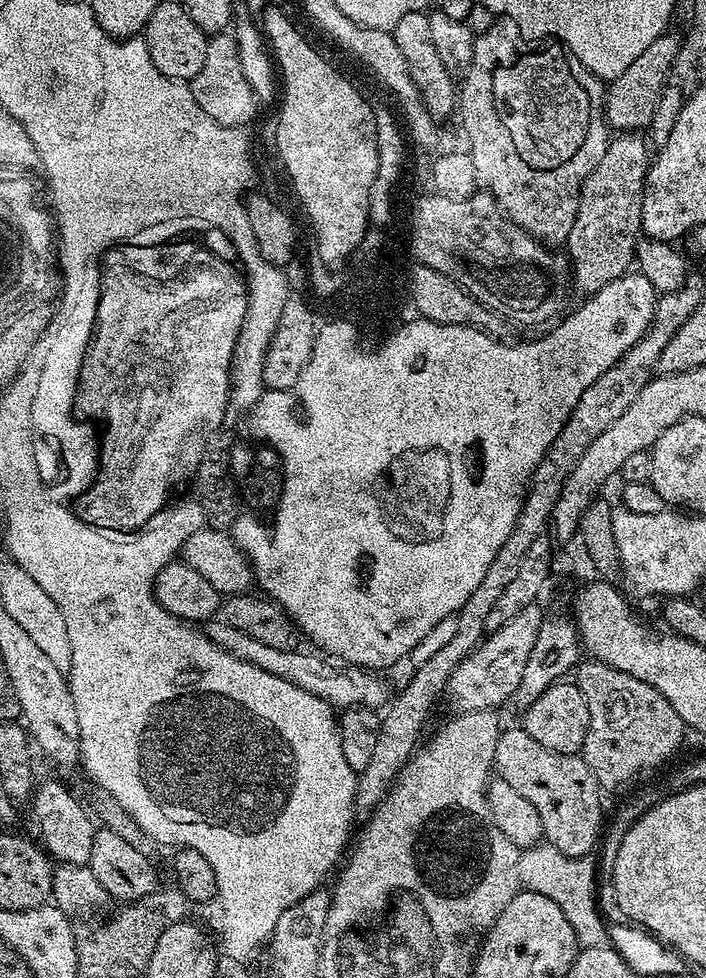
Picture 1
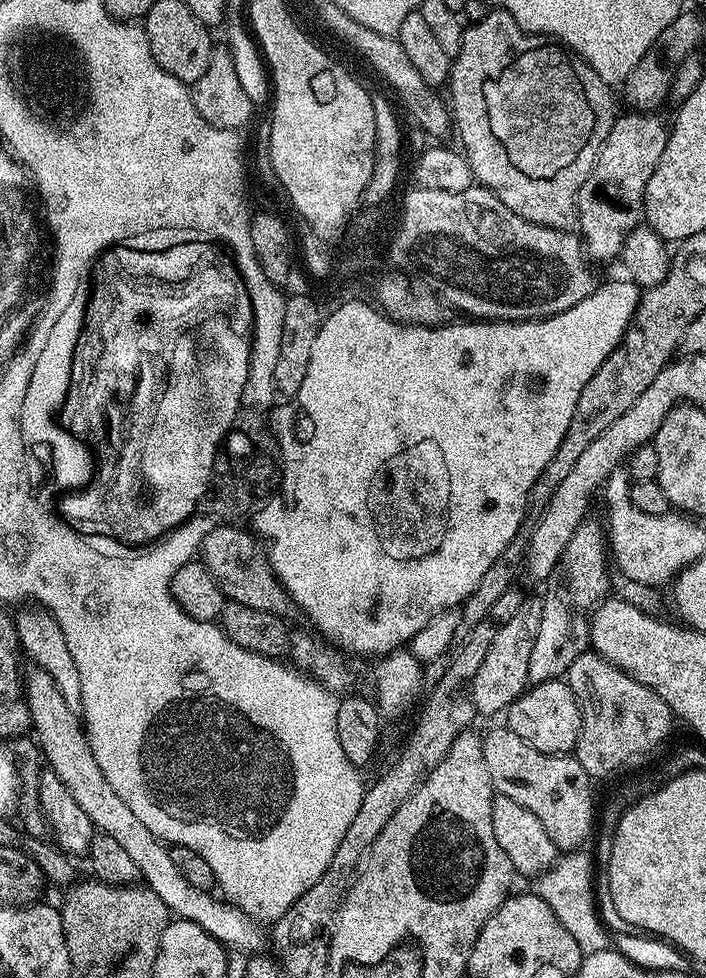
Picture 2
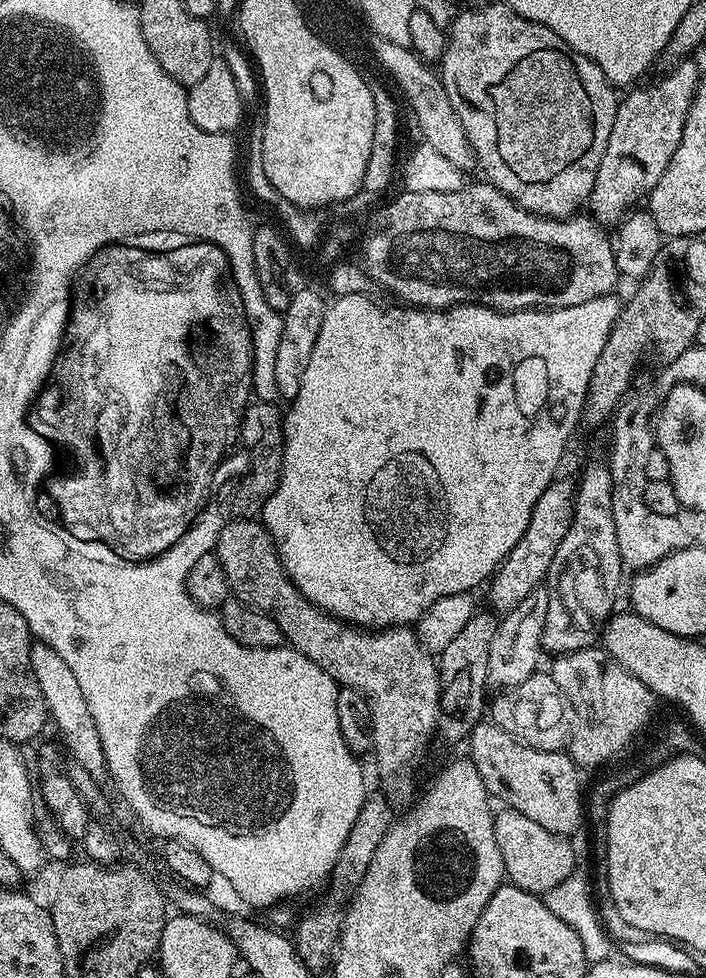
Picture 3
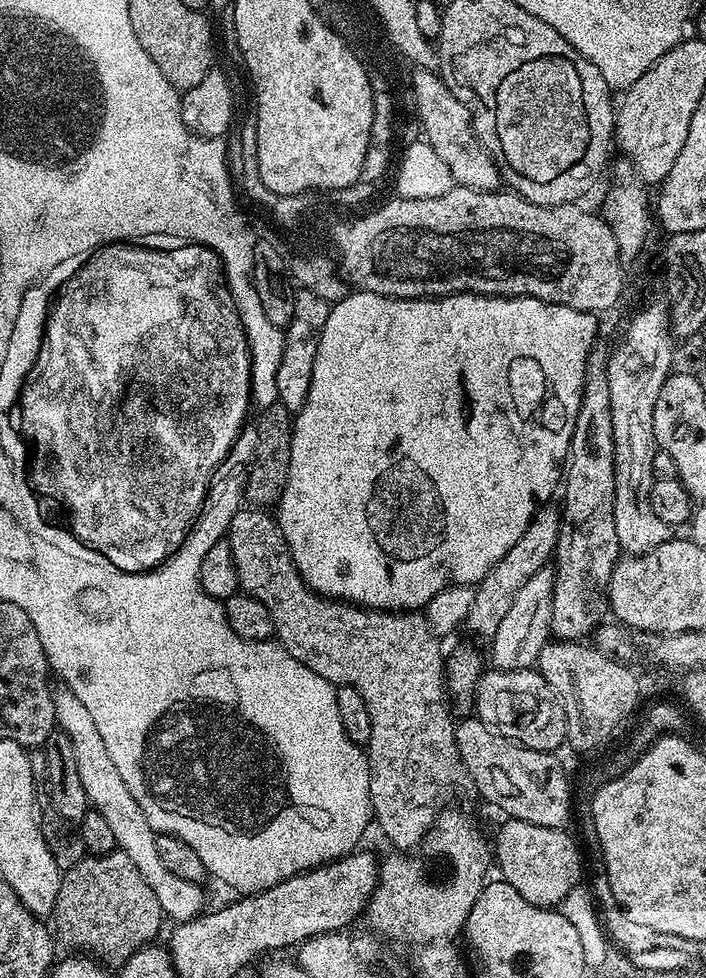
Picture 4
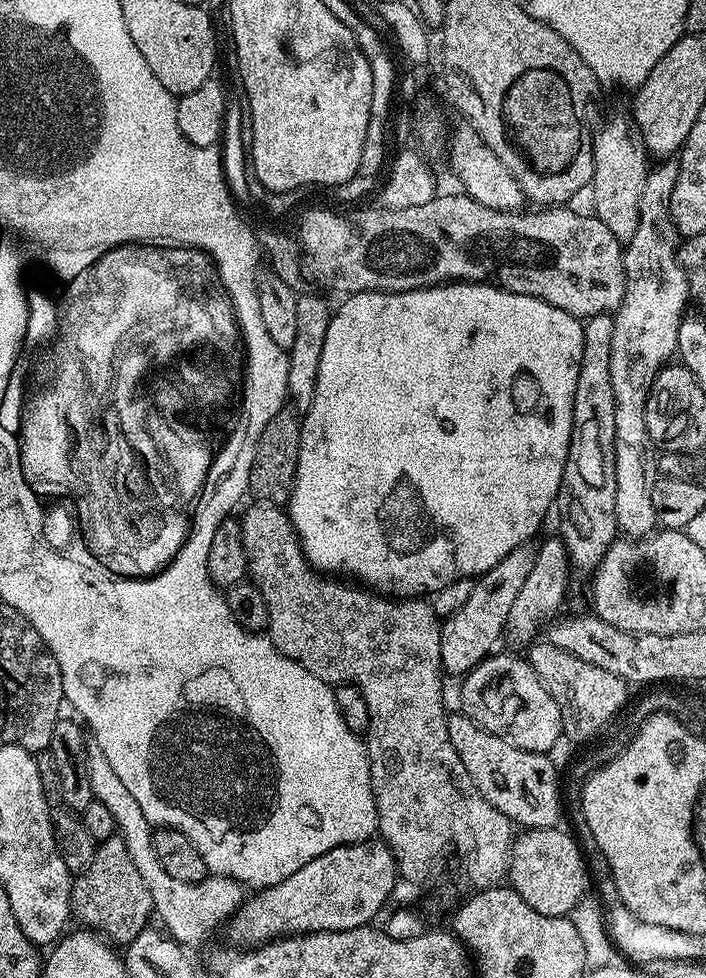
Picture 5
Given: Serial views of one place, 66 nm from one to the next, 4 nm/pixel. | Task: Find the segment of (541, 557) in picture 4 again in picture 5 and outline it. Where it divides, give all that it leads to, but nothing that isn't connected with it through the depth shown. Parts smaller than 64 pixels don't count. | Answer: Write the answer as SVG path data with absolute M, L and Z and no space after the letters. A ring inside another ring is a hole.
M526 543L520 548L510 550L498 566L494 566L476 580L474 590L470 590L470 598L452 616L447 617L440 625L440 666L457 678L463 677L472 671L485 656L493 651L492 648L505 635L510 609L534 566L536 548Z

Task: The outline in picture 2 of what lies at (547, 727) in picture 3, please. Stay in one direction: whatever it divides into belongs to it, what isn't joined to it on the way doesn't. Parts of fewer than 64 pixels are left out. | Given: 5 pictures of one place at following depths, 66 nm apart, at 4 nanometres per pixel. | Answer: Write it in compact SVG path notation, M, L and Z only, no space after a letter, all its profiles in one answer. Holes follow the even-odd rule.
M564 678L531 685L506 710L507 716L506 727L514 734L518 734L522 742L534 746L534 750L555 756L563 756L575 749L582 726L580 703Z

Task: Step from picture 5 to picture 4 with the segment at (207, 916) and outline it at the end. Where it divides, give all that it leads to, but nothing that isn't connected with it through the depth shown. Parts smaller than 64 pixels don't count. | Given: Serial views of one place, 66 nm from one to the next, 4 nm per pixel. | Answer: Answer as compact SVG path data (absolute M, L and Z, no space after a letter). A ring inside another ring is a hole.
M60 686L54 692L54 710L59 731L70 738L70 746L74 746L74 766L78 766L78 778L82 778L82 790L86 790L89 805L106 818L106 826L110 826L116 839L116 848L138 866L138 874L146 878L146 886L154 890L154 898L162 906L165 917L172 922L193 920L205 911L204 888L194 882L182 882L178 874L170 874L166 866L162 866L162 858L158 858L156 845L157 832L146 822L146 814L142 814L142 806L138 806L138 798L130 794L122 774L118 774L118 766L106 751L106 742L102 742L102 734L98 734L98 726L90 715L90 710L82 706L72 689Z

